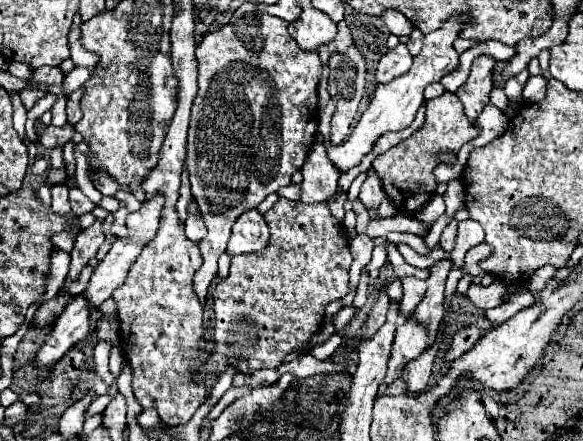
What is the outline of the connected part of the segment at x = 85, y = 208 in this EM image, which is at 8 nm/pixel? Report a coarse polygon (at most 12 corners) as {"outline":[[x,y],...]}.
{"outline":[[70,188],[70,208],[76,216],[96,208],[80,188]]}

